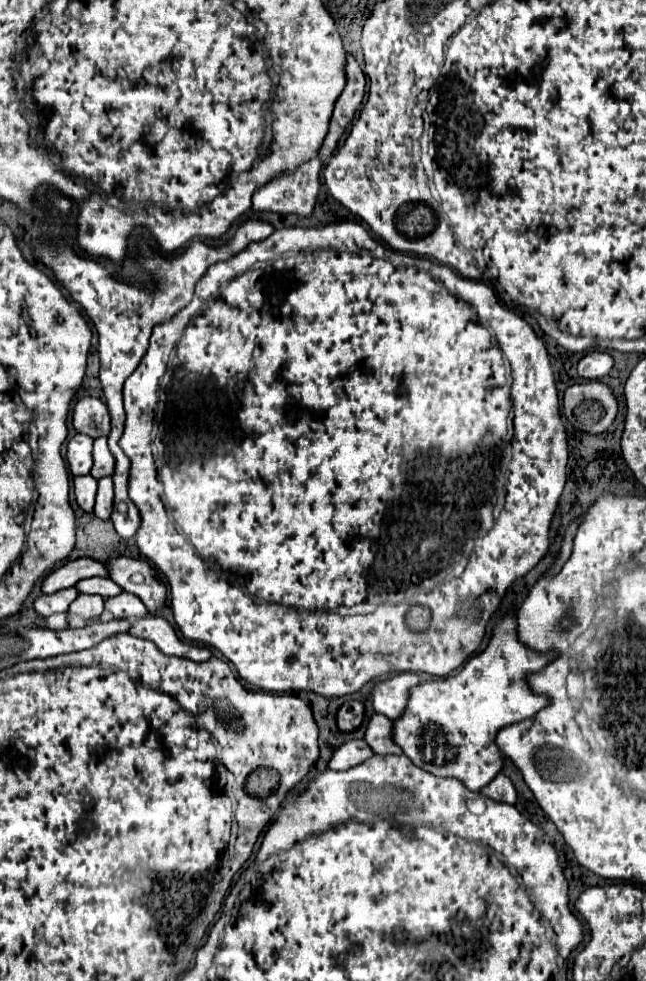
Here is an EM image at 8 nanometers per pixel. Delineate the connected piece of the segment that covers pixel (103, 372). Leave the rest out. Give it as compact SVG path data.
M246 221L238 227L236 235L232 237L232 241L224 247L208 247L202 241L194 241L180 257L176 259L164 259L160 255L146 255L142 259L142 265L146 269L150 269L154 273L154 281L156 281L156 291L148 291L144 287L136 287L130 283L122 283L118 278L112 276L106 268L99 262L86 257L78 257L68 245L34 245L36 255L42 259L44 265L48 265L56 277L64 283L64 287L70 291L72 299L78 301L82 305L82 309L86 311L86 315L90 317L90 321L94 323L96 331L98 331L98 351L100 351L100 383L104 389L104 397L106 397L106 405L112 417L112 431L108 435L108 445L110 451L116 459L116 471L112 475L114 479L114 513L112 513L112 523L114 529L118 531L118 535L122 539L132 539L140 527L140 511L138 507L132 503L132 499L128 497L128 457L120 451L120 435L124 433L124 407L122 407L122 385L126 381L126 377L138 367L138 363L142 361L142 357L146 355L148 349L148 339L152 329L158 323L166 323L170 321L180 309L184 309L194 295L194 285L202 279L202 275L210 269L210 265L226 261L234 255L238 255L240 251L244 251L244 247L248 247L248 243L256 243L256 241L264 241L266 237L270 237L274 233L274 227L270 223L264 221Z

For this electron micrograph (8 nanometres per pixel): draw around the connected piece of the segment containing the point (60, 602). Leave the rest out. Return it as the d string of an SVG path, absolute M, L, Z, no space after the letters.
M68 587L68 589L62 589L62 591L56 591L52 595L40 595L36 601L34 601L34 609L38 615L42 617L48 617L48 615L54 615L54 613L62 613L62 611L68 611L70 603L78 597L78 591L76 587Z

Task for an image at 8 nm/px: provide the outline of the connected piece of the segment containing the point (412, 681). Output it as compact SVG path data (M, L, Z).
M400 673L378 683L372 693L372 705L376 713L386 715L388 719L398 719L408 705L408 691L412 691L416 683L420 683L416 673Z

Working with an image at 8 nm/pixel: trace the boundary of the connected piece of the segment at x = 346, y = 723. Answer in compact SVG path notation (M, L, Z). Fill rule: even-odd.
M348 701L338 709L338 727L342 731L354 731L364 719L364 705L360 701Z

